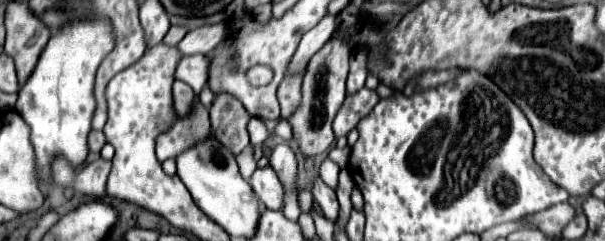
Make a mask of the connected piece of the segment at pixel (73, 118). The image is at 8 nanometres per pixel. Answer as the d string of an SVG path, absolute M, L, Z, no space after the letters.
M107 21L71 23L61 33L53 35L41 53L41 59L19 91L17 113L31 127L31 143L37 155L37 179L49 181L49 163L61 153L71 165L81 167L87 157L87 135L91 131L91 117L95 111L93 83L101 59L113 49L113 33Z

